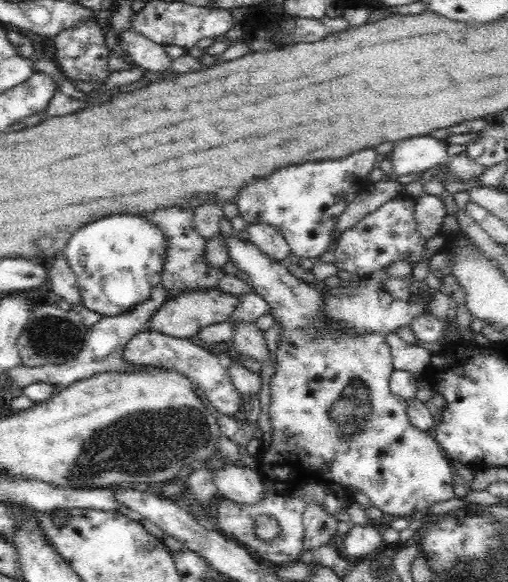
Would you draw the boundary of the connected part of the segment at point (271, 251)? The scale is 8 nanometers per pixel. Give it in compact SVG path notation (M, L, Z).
M249 224L247 231L250 241L272 260L287 260L287 256L292 252L282 233L269 224Z

